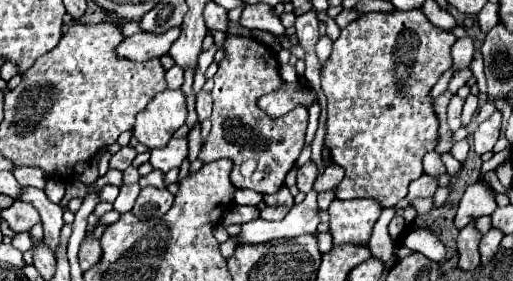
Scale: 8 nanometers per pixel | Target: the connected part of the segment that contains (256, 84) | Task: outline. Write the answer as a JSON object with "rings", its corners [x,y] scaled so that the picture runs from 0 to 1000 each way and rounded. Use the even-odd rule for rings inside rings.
{"rings":[[[444,125],[437,146],[437,210],[425,224],[417,267],[417,402],[413,466],[390,537],[398,580],[444,559],[456,573],[448,644],[464,673],[491,673],[503,687],[538,687],[558,616],[573,594],[589,523],[600,445],[600,388],[581,374],[554,416],[530,423],[503,381],[503,352],[519,331],[538,324],[554,288],[546,274],[546,231],[538,181],[495,132]],[[421,281],[425,281],[425,395],[421,395]],[[425,423],[425,452],[421,452]]]}

